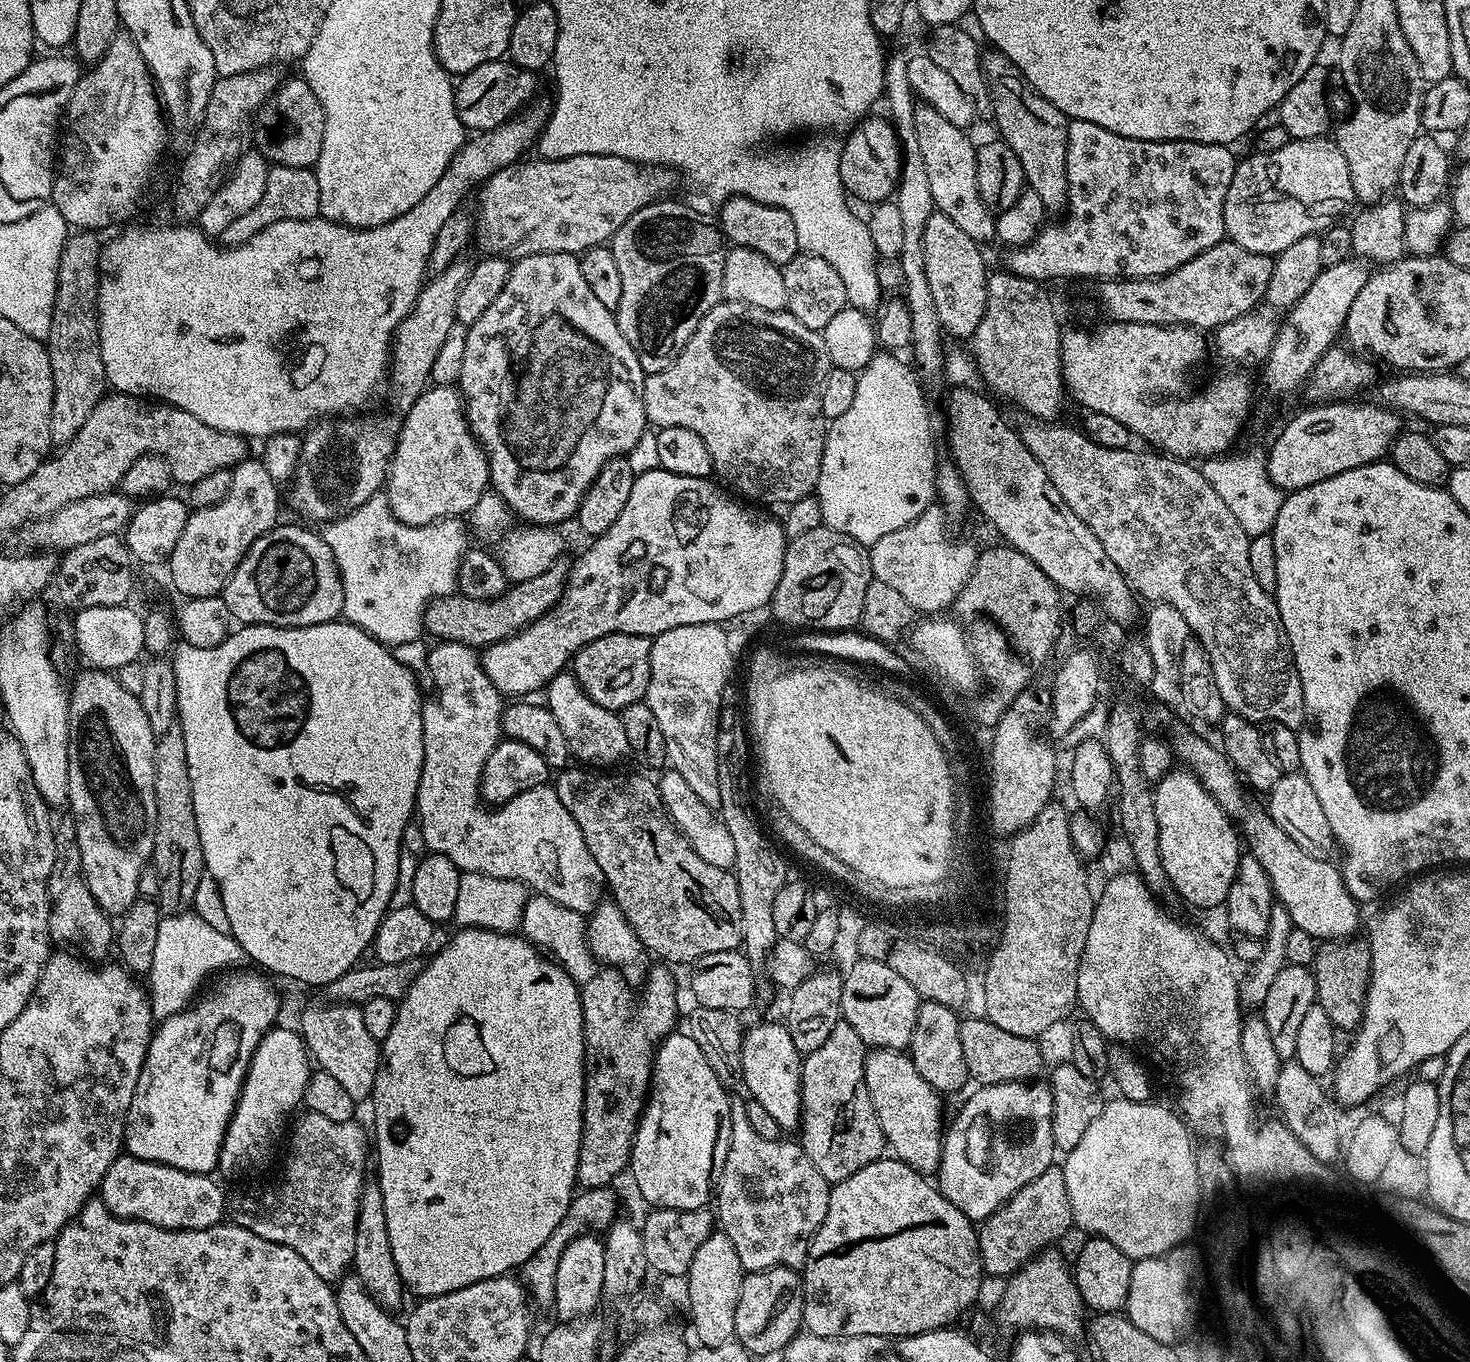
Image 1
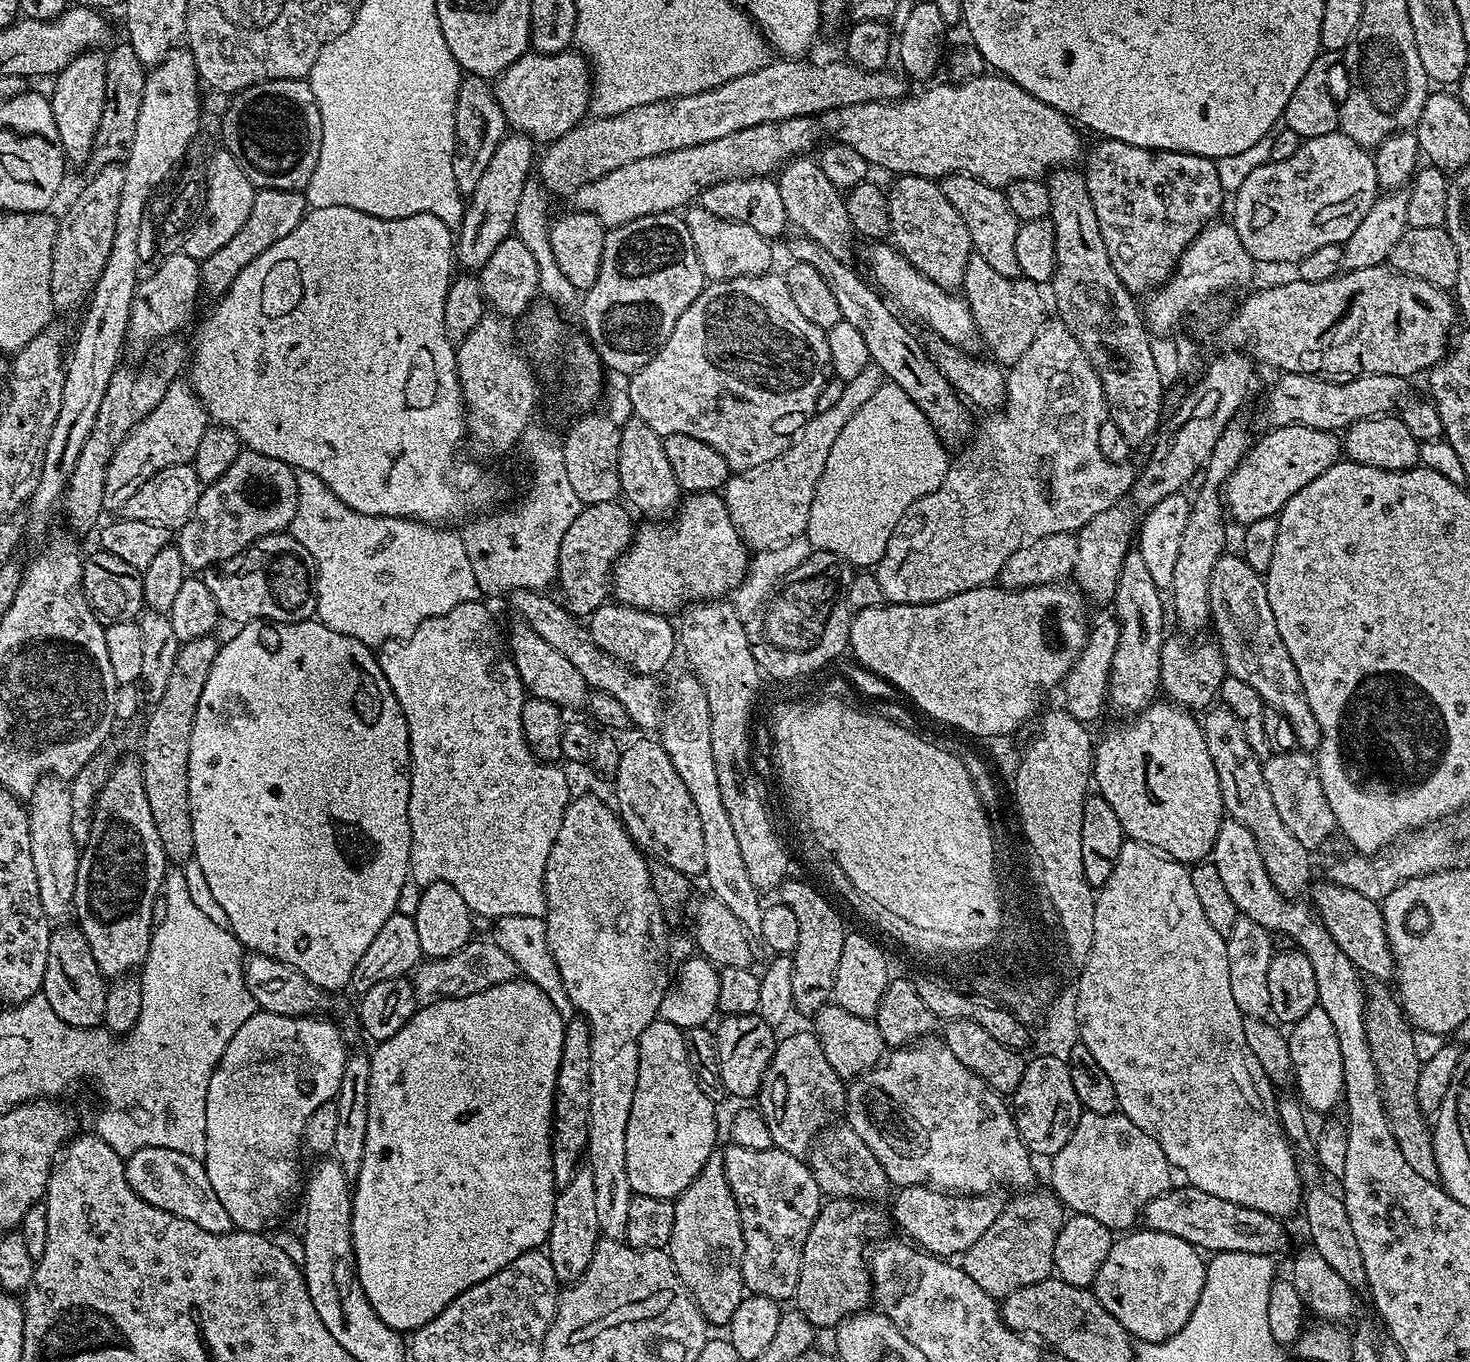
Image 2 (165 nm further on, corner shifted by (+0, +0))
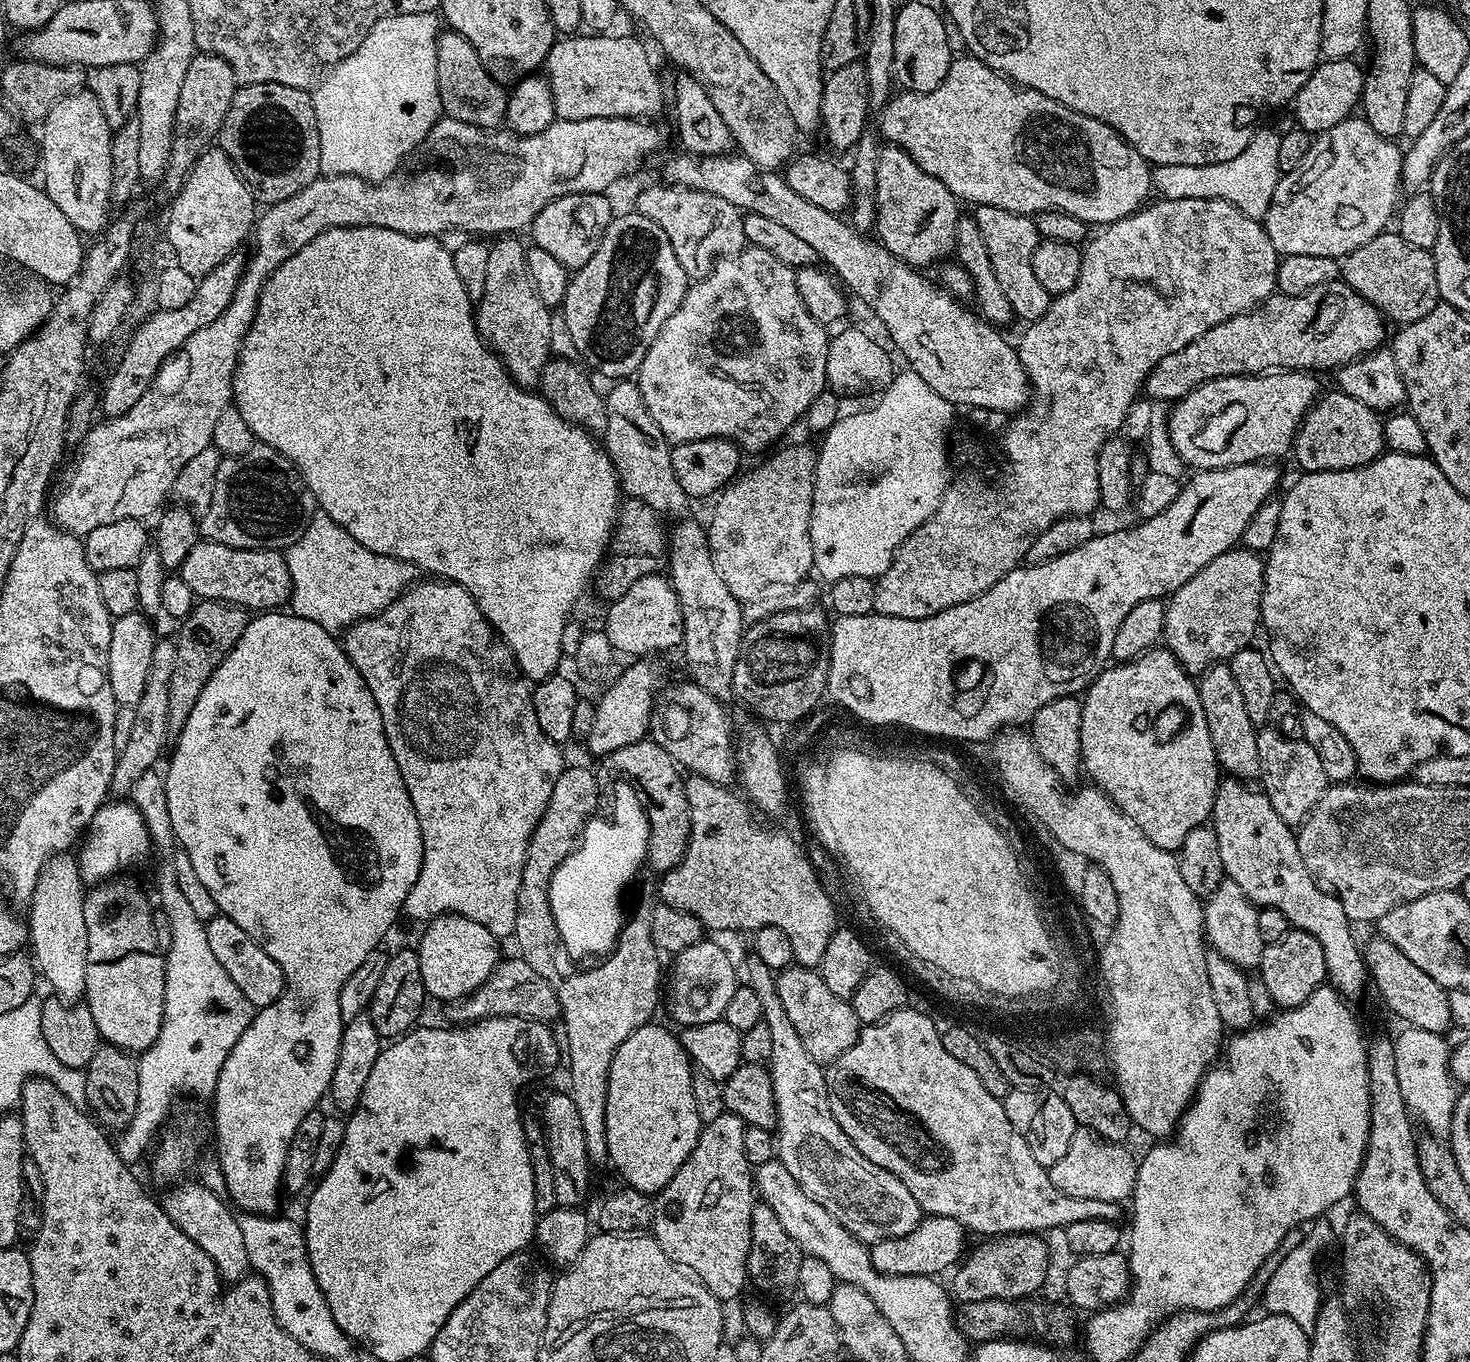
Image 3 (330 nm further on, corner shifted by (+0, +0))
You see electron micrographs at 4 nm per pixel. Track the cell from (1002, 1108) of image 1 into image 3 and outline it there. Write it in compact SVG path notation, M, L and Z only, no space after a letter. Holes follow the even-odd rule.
M925 1215L920 1225L902 1238L886 1238L871 1245L874 1266L881 1277L890 1276L931 1276L939 1277L939 1272L951 1269L965 1255L964 1236L966 1230L954 1218Z

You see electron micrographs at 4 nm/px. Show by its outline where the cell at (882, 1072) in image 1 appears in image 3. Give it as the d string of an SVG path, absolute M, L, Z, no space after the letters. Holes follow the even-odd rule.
M793 966L785 968L776 976L778 998L782 998L782 1007L790 1017L794 1030L798 1030L798 1038L802 1038L802 1046L810 1050L810 1058L814 1058L827 1066L836 1060L860 1037L862 1027L860 1019L854 1014L849 1001L838 998L822 982L819 971L811 968Z

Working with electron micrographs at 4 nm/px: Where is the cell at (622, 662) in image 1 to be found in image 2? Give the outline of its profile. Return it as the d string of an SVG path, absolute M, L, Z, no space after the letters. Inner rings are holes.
M605 602L601 608L594 610L586 627L588 633L618 662L627 668L641 672L643 676L656 676L678 652L678 632L667 615L647 612L641 608L631 608L628 604Z

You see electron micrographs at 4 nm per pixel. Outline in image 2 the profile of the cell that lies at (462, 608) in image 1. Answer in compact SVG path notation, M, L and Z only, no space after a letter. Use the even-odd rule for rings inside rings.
M616 500L589 504L582 508L578 518L574 519L569 530L563 535L558 587L564 591L563 603L573 616L591 617L592 612L601 608L609 599L612 569L615 568L620 555L628 551L634 535L631 515L633 516L633 513Z

